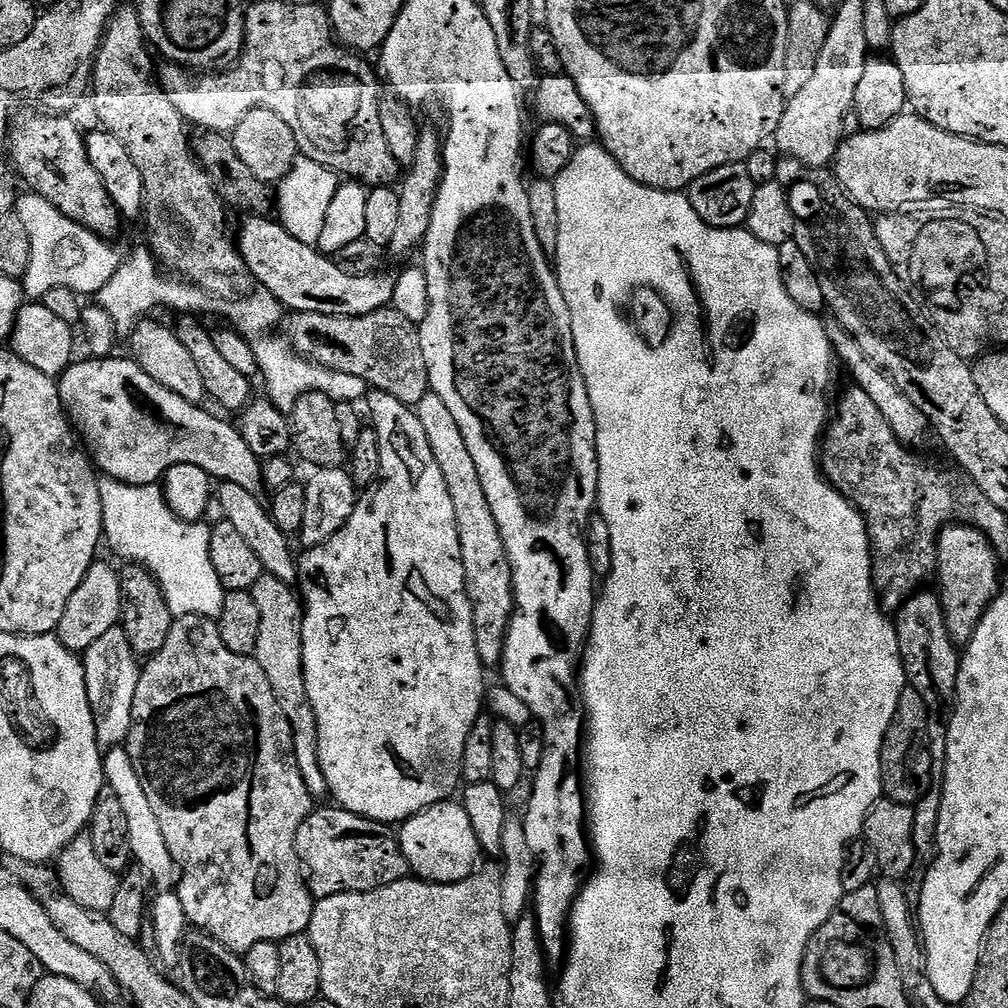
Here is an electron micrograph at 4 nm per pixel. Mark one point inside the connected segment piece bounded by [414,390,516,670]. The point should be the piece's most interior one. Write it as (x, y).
(488, 573)

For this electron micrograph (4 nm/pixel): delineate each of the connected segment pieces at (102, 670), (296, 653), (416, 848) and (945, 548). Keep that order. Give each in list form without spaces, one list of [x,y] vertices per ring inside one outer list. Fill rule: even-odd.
[[[123,627],[106,630],[106,634],[102,634],[102,638],[98,638],[98,642],[87,649],[82,659],[87,697],[90,698],[91,713],[94,714],[95,736],[99,746],[102,750],[108,750],[118,744],[123,745],[128,739],[133,720],[134,693],[141,669],[138,656],[130,646],[130,638],[126,638]]]
[[[265,574],[254,582],[251,588],[254,602],[258,602],[258,611],[262,613],[262,634],[258,634],[255,660],[266,674],[270,686],[274,686],[274,694],[282,706],[282,710],[292,720],[294,734],[294,754],[298,758],[298,770],[302,770],[302,778],[308,783],[313,794],[325,791],[324,775],[318,762],[318,726],[311,719],[314,706],[308,704],[306,694],[306,678],[302,662],[302,626],[304,625],[304,605],[297,589],[293,585],[282,582],[278,578]],[[296,716],[305,716],[306,721]]]
[[[452,803],[430,806],[425,812],[419,812],[399,825],[398,839],[402,854],[413,877],[428,880],[432,884],[453,884],[462,882],[477,871],[482,853],[478,837],[474,835],[474,826],[463,803]]]
[[[953,522],[947,528],[940,531],[940,537],[936,543],[936,574],[935,579],[940,580],[938,595],[940,605],[944,607],[946,618],[946,630],[952,641],[958,646],[966,646],[970,638],[974,638],[974,632],[982,622],[986,610],[992,604],[992,600],[1002,587],[1000,581],[1000,564],[998,553],[988,541],[988,535],[981,528],[974,528],[971,524]]]

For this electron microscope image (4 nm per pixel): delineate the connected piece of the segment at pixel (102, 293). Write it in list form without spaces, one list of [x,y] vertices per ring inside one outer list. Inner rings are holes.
[[[141,246],[132,252],[132,257],[125,259],[120,268],[100,290],[94,295],[97,305],[110,314],[116,327],[116,335],[120,338],[131,337],[132,331],[141,319],[147,317],[155,308],[173,308],[176,314],[200,314],[200,311],[210,303],[207,292],[189,284],[180,278],[159,276],[157,261],[147,247]],[[172,279],[172,280],[167,280]]]

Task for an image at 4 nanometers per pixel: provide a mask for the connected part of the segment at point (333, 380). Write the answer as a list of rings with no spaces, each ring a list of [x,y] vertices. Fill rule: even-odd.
[[[256,290],[251,296],[225,303],[223,307],[225,314],[235,323],[235,329],[251,340],[252,349],[258,358],[260,376],[268,387],[267,399],[271,400],[274,406],[278,406],[278,410],[291,414],[298,400],[311,392],[321,392],[342,404],[360,402],[367,397],[370,386],[362,382],[362,378],[354,378],[354,374],[335,372],[320,364],[311,364],[297,352],[293,352],[292,345],[283,335],[268,336],[279,324],[281,327],[286,316],[284,305],[279,304],[269,292]]]

